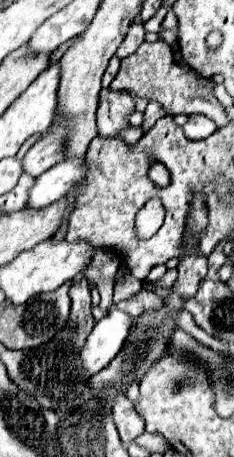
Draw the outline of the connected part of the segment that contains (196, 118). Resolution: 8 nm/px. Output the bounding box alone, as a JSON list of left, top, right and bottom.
[182,115,218,139]

